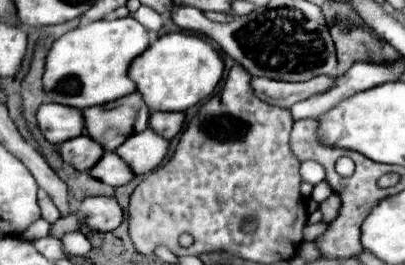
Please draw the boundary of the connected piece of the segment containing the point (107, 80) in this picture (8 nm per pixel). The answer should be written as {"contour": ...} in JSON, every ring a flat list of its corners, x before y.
{"contour":[[133,17,101,19,59,37,45,63,43,87,55,103,109,103,133,93,137,87,129,79,127,69,151,43,149,31]]}

